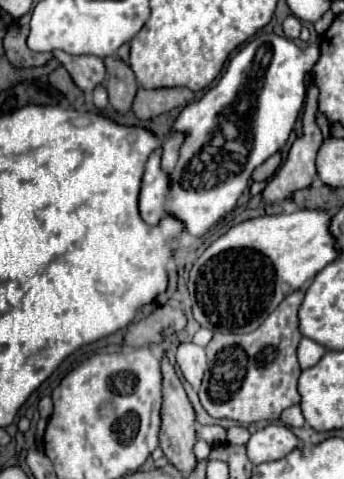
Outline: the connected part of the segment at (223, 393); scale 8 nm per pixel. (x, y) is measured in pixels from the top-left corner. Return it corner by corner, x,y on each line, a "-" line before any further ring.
299,289
285,297
279,307
261,323
259,329
247,335
215,333
207,345
209,371
203,377
199,399
211,417
227,417
239,423
279,421
281,413
297,405
301,395
297,381
301,367
297,363
297,345
303,339
299,331
299,307
305,297
305,289

